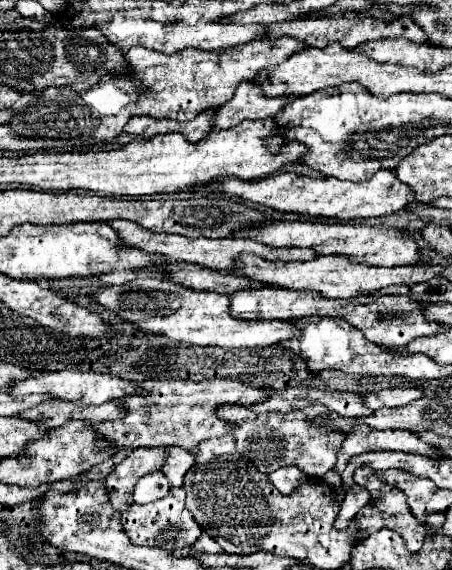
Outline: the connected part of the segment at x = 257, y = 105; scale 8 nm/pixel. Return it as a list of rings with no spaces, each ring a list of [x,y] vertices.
[[[241,83],[235,89],[233,99],[229,99],[229,103],[215,111],[213,129],[229,129],[243,119],[257,121],[273,117],[277,115],[277,111],[281,111],[281,107],[285,107],[285,103],[287,99],[265,99],[263,95],[257,95],[257,87],[253,87],[253,83]]]

